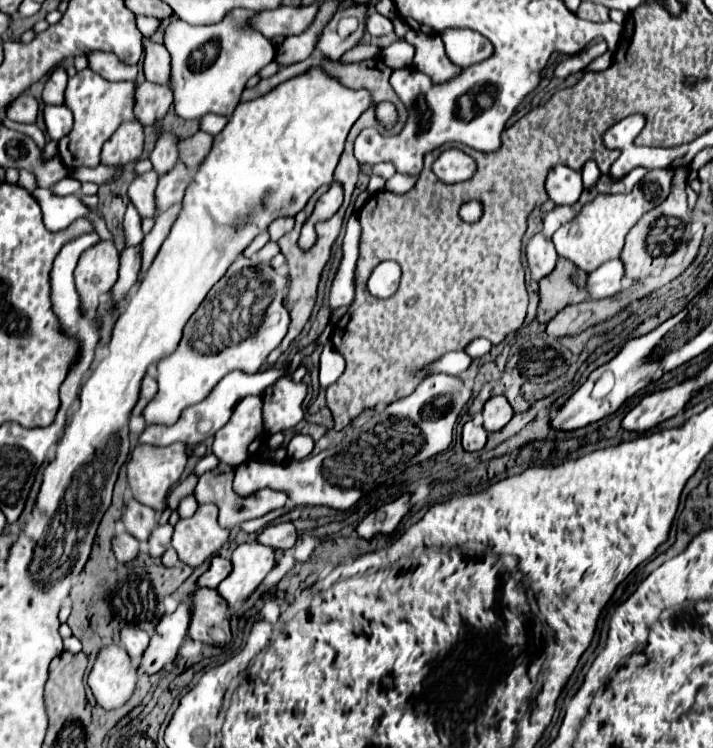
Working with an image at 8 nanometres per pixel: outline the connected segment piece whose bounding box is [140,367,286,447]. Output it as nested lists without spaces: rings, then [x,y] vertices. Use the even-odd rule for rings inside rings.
[[[266,369],[266,371],[258,371],[258,373],[240,373],[240,371],[232,371],[228,373],[218,385],[216,389],[202,401],[202,403],[196,403],[188,409],[184,409],[182,417],[178,419],[176,425],[172,427],[166,427],[166,425],[152,425],[152,427],[146,427],[144,433],[140,435],[140,443],[148,443],[148,445],[156,445],[156,447],[166,447],[166,445],[172,445],[174,441],[184,441],[188,445],[198,445],[202,443],[206,437],[212,437],[218,429],[222,429],[222,425],[228,423],[236,403],[248,395],[262,395],[264,389],[272,383],[276,383],[286,371],[284,369]]]

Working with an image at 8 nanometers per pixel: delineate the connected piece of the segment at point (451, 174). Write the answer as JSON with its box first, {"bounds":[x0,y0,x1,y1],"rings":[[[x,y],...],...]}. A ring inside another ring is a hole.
{"bounds":[432,149,476,182],"rings":[[[445,149],[432,165],[432,171],[443,182],[466,181],[476,173],[476,163],[459,149]]]}

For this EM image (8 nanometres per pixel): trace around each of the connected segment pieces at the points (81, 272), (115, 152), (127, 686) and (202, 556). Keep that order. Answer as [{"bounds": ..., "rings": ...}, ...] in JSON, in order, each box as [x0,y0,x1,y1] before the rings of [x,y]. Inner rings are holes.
[{"bounds":[74,241,120,311],"rings":[[[98,241],[80,255],[74,279],[82,311],[96,309],[100,297],[104,293],[110,293],[112,285],[118,279],[118,265],[120,253],[112,241]]]},{"bounds":[100,123,144,167],"rings":[[[140,123],[120,125],[120,129],[110,137],[110,141],[104,143],[100,163],[108,167],[118,167],[136,161],[142,155],[142,143],[144,143],[144,131]]]},{"bounds":[88,645,138,709],"rings":[[[106,645],[92,663],[88,685],[100,707],[118,709],[134,693],[136,679],[138,669],[132,665],[128,653],[120,645]]]},{"bounds":[172,503,228,567],"rings":[[[204,503],[192,517],[180,519],[172,533],[172,547],[180,561],[190,567],[198,567],[206,559],[214,557],[226,541],[228,529],[222,529],[216,523],[214,503]]]}]

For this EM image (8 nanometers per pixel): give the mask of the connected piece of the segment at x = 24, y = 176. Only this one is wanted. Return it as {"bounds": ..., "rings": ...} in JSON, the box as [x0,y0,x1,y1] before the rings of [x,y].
{"bounds":[18,169,37,193],"rings":[[[23,169],[19,173],[18,185],[32,193],[37,188],[37,181],[31,172]]]}

